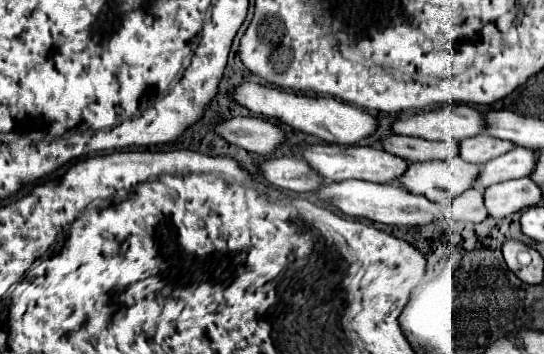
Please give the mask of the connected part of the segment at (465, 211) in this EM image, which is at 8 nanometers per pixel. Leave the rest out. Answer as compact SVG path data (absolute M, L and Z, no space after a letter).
M470 188L456 198L440 202L440 218L456 220L456 222L482 222L488 218L488 212L482 202L482 192L478 188Z

